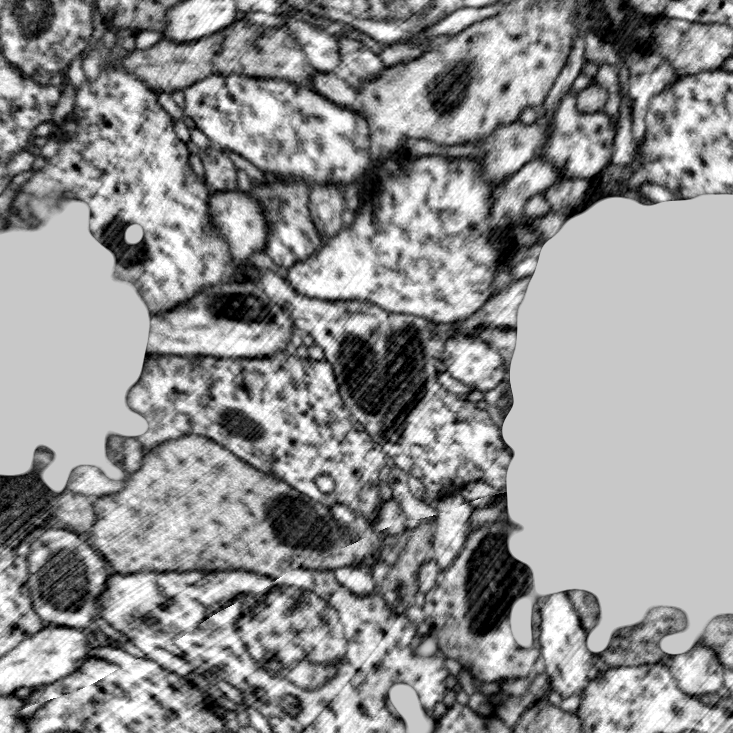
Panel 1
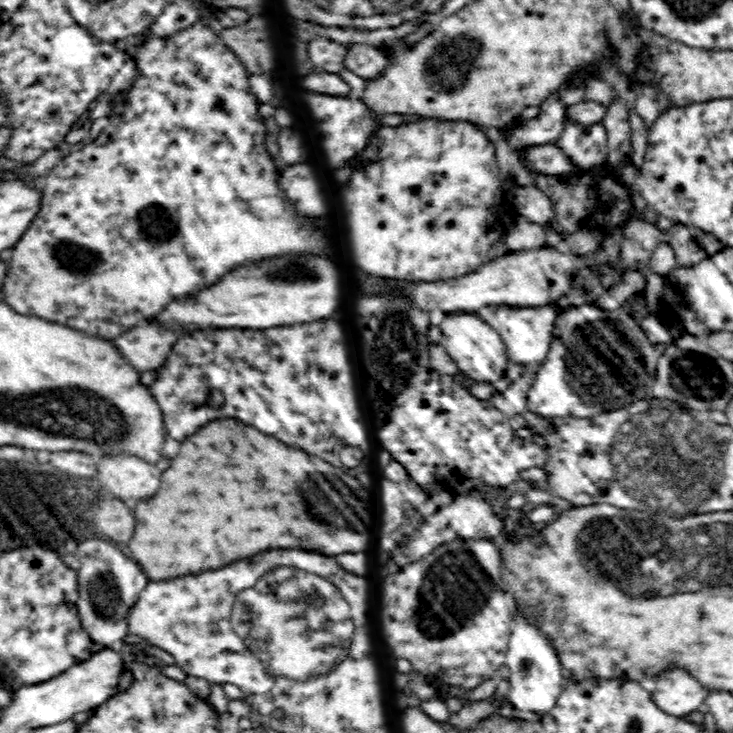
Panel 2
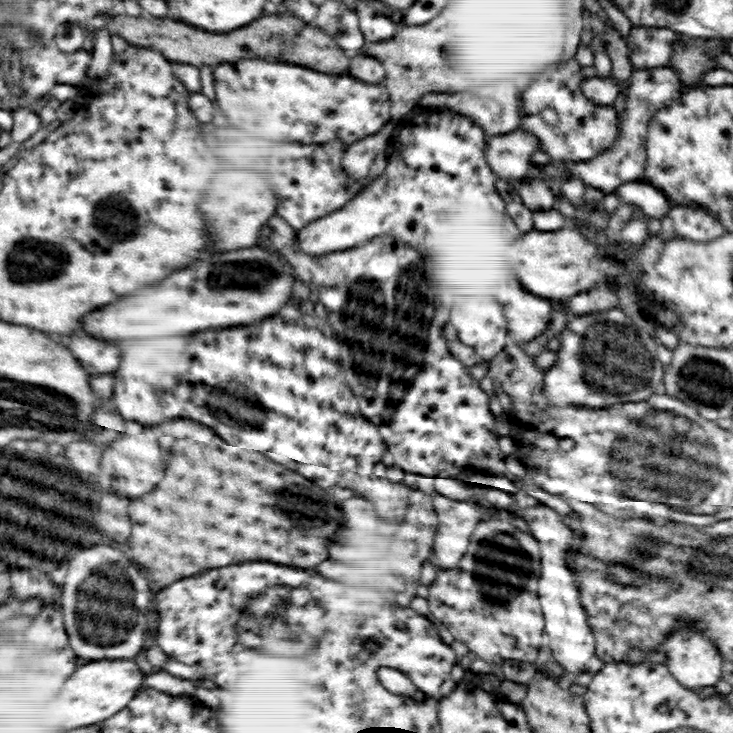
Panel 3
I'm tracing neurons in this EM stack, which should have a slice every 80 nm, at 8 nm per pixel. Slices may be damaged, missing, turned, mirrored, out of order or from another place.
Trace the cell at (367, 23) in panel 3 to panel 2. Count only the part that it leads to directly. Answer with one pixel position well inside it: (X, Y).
(368, 61)

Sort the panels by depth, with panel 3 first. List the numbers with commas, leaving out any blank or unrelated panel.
3, 1, 2

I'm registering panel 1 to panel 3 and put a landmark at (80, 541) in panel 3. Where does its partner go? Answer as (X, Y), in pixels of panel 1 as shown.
(37, 524)

